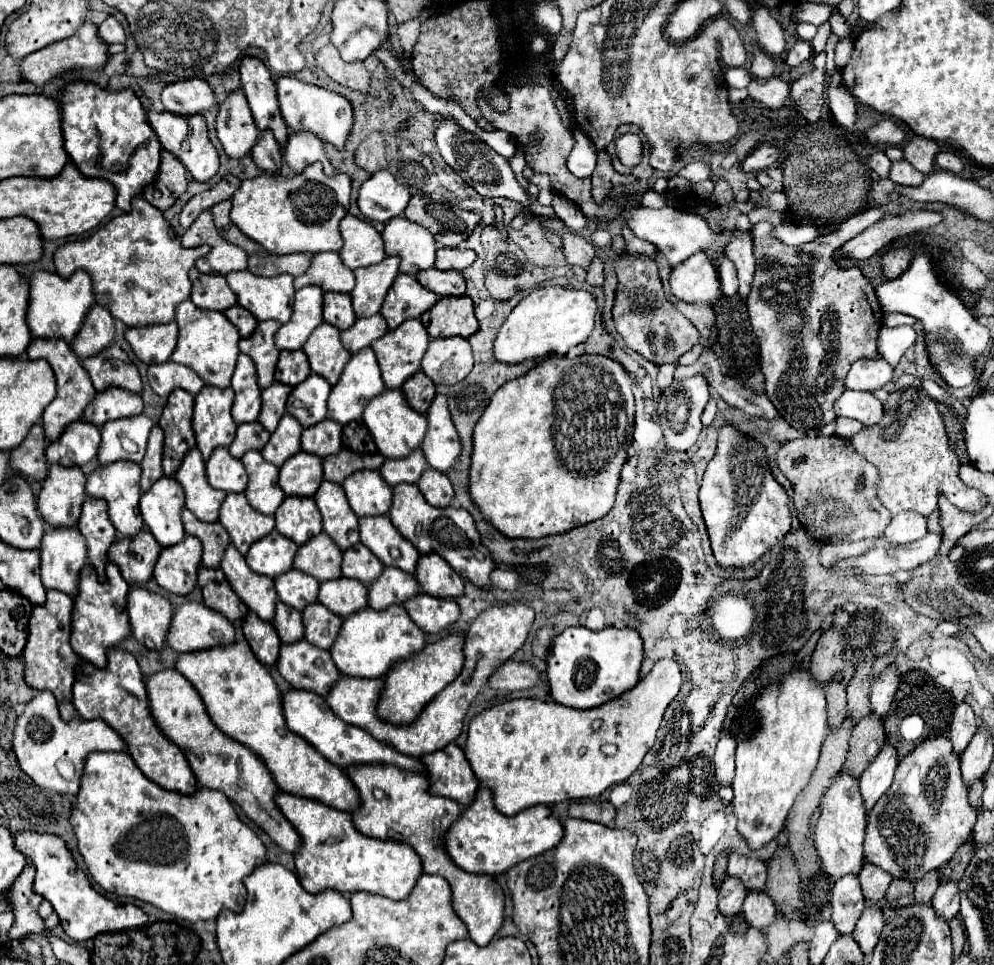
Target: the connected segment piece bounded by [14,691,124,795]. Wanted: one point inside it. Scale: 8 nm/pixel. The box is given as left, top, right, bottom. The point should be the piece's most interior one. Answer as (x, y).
(53, 752)

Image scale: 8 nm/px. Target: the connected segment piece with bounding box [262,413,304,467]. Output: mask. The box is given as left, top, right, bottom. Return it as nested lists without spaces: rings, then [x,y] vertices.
[[[288,413],[282,415],[276,431],[270,435],[270,441],[262,449],[262,457],[272,465],[282,467],[290,457],[294,457],[296,453],[302,451],[300,449],[302,431],[304,429],[298,425],[298,421],[294,417],[290,417]]]

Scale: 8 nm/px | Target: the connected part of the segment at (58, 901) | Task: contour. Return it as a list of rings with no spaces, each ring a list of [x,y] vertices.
[[[18,833],[14,843],[16,849],[22,851],[36,865],[34,891],[52,903],[56,915],[60,917],[60,925],[64,927],[70,939],[88,941],[100,933],[116,933],[146,925],[148,915],[140,907],[132,903],[120,905],[92,889],[92,885],[88,883],[88,875],[78,867],[70,849],[64,845],[60,837],[50,837],[40,833]]]

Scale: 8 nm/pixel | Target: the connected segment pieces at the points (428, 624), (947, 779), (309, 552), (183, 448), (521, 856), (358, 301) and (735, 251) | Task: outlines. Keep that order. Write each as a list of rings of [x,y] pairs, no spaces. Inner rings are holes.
[[[420,593],[420,597],[416,599],[406,601],[404,609],[412,617],[412,621],[426,633],[440,633],[460,617],[460,607],[456,605],[456,601],[442,601],[424,593]]]
[[[946,733],[926,737],[914,751],[910,751],[896,769],[890,789],[878,799],[868,815],[864,857],[866,861],[886,869],[892,877],[918,881],[930,869],[940,869],[956,853],[958,845],[970,837],[976,823],[976,809],[968,801],[968,787],[960,771],[960,753],[954,751],[952,741]]]
[[[326,533],[312,537],[306,545],[298,547],[294,569],[312,575],[320,583],[342,577],[342,551],[330,543]]]
[[[174,389],[174,393],[168,397],[168,403],[164,407],[160,427],[166,435],[164,443],[164,475],[174,477],[178,467],[182,465],[184,455],[196,447],[194,431],[192,431],[192,407],[194,397],[182,389]]]
[[[480,787],[476,799],[466,807],[460,819],[446,833],[446,849],[452,861],[468,873],[500,875],[512,869],[514,865],[542,855],[554,849],[564,837],[564,825],[554,817],[548,805],[534,805],[514,817],[502,815],[494,805],[494,795],[488,787]]]
[[[384,257],[378,265],[360,267],[354,271],[356,287],[352,289],[352,307],[356,317],[376,315],[382,307],[382,301],[398,275],[398,257]]]
[[[734,229],[730,243],[726,245],[726,257],[734,263],[736,271],[738,271],[738,281],[740,281],[740,289],[738,295],[742,299],[746,299],[746,295],[750,293],[750,285],[752,285],[752,277],[754,277],[754,257],[752,257],[752,241],[750,241],[750,233],[742,231],[742,229]]]

